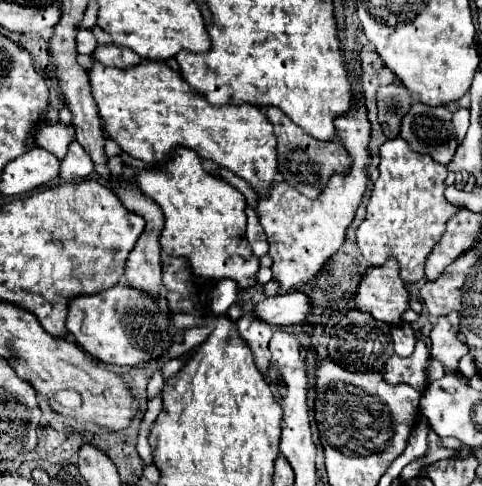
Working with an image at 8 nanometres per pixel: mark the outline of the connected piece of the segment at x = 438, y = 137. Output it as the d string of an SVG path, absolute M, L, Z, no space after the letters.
M413 103L401 119L399 137L403 137L415 153L427 153L443 165L453 159L457 149L451 113L445 107Z

